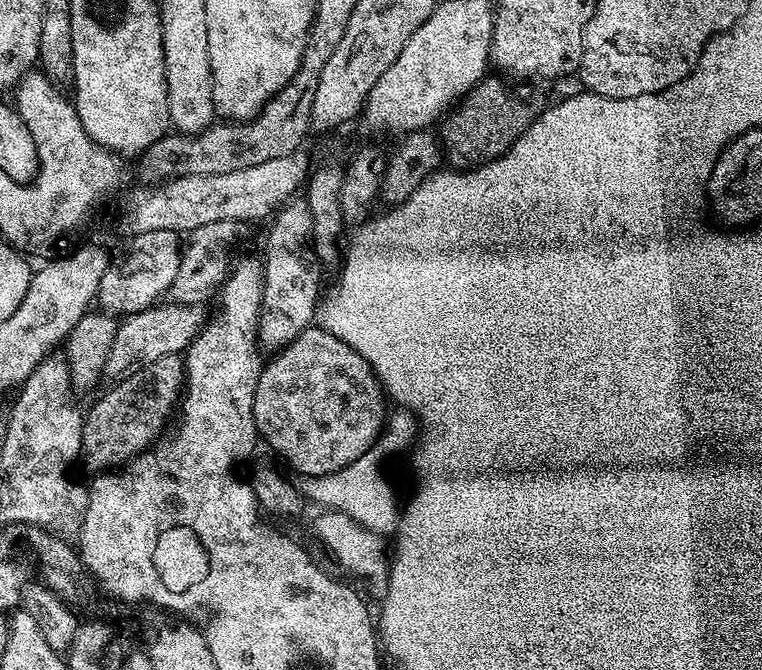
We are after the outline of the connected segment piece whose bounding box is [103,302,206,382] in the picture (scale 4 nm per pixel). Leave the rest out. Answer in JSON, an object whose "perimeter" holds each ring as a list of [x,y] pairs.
{"perimeter":[[[162,302],[157,306],[136,312],[133,316],[125,316],[117,326],[114,342],[106,358],[103,379],[108,382],[119,382],[137,368],[144,368],[150,362],[158,362],[163,356],[175,356],[183,353],[194,337],[204,328],[206,323],[205,305],[174,304]]]}

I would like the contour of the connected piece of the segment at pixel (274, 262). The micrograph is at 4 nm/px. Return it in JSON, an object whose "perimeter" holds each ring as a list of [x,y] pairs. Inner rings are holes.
{"perimeter":[[[307,214],[301,216],[271,217],[272,225],[268,228],[268,237],[264,240],[264,293],[262,294],[263,306],[260,307],[260,331],[258,343],[261,349],[279,350],[290,343],[298,334],[302,334],[317,319],[318,305],[322,300],[322,288],[320,292],[320,271],[322,265],[316,257],[316,249],[312,246],[312,218]]]}

